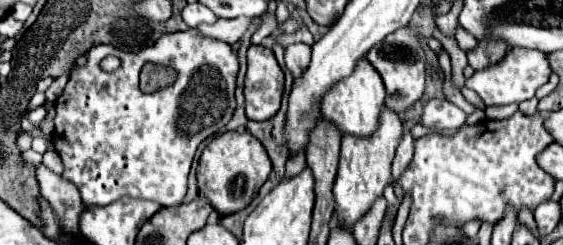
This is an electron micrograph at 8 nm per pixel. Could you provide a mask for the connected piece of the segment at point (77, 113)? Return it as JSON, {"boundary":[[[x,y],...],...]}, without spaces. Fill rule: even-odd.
{"boundary":[[[188,29],[188,31],[180,31],[180,33],[168,33],[168,35],[162,35],[152,47],[146,47],[144,51],[138,51],[138,53],[127,53],[127,51],[120,50],[112,44],[98,44],[92,45],[86,53],[86,65],[74,65],[72,71],[70,71],[70,79],[62,91],[62,95],[56,99],[56,135],[54,137],[54,143],[56,143],[56,151],[58,155],[62,157],[62,163],[64,163],[64,177],[68,181],[72,181],[78,189],[80,189],[80,195],[82,195],[82,201],[84,205],[110,205],[114,201],[118,201],[120,197],[136,197],[136,199],[148,199],[148,201],[156,201],[160,203],[162,207],[170,207],[170,205],[178,205],[182,203],[184,195],[186,195],[186,181],[188,181],[188,171],[190,171],[190,165],[192,165],[192,159],[194,159],[194,153],[198,149],[198,145],[210,137],[210,135],[216,135],[218,131],[224,129],[226,121],[232,119],[232,113],[236,109],[236,101],[234,101],[234,89],[236,89],[236,75],[238,75],[238,69],[240,69],[240,59],[238,59],[238,51],[232,49],[232,45],[228,43],[220,43],[218,39],[204,39],[202,35],[196,35],[194,29]],[[110,55],[116,56],[120,59],[120,67],[114,69],[114,71],[104,71],[100,67],[102,59]],[[148,61],[154,61],[154,63],[172,63],[172,67],[178,71],[178,79],[162,89],[162,91],[156,91],[152,95],[146,95],[140,91],[138,87],[138,75],[140,75],[140,69],[144,67],[144,63]]]}

